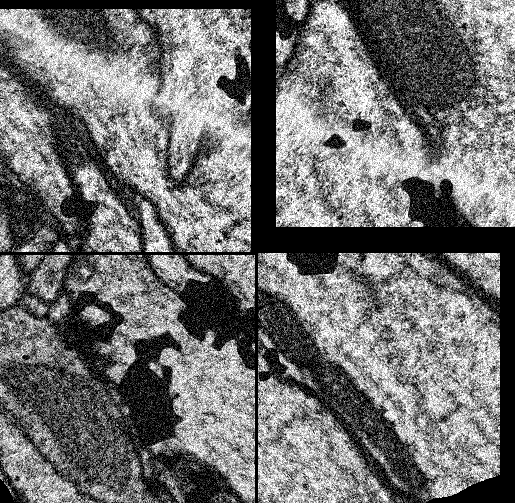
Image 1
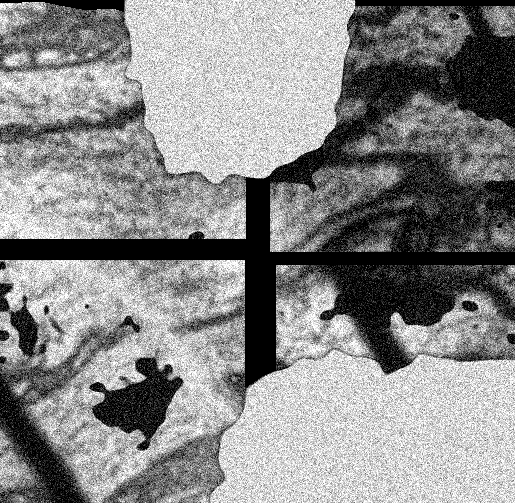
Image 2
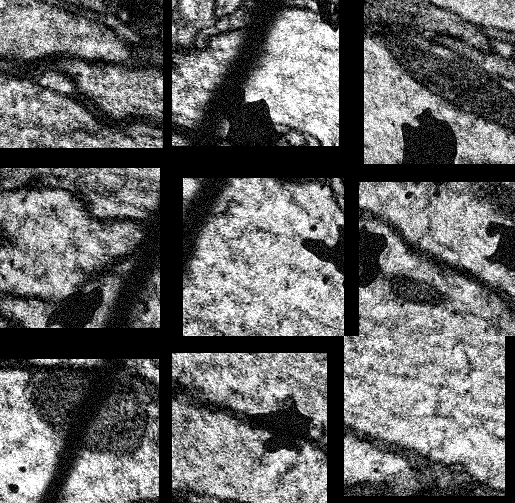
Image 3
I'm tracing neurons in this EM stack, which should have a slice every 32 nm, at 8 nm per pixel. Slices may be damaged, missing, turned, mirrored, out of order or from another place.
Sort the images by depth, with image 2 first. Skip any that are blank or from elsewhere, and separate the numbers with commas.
2, 3, 1

